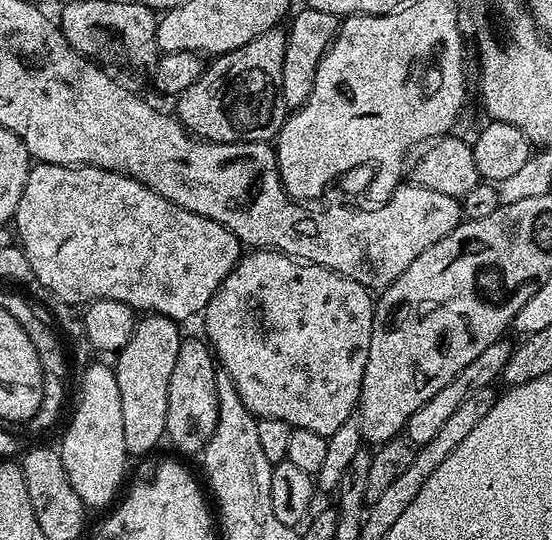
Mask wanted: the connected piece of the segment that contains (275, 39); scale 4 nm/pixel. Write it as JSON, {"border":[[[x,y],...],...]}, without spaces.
{"border":[[[274,28],[255,36],[247,44],[230,54],[212,59],[213,66],[206,65],[199,80],[191,84],[176,99],[175,117],[191,134],[204,138],[206,142],[269,142],[276,139],[287,117],[283,100],[283,56],[287,48],[287,34],[284,29]]]}

